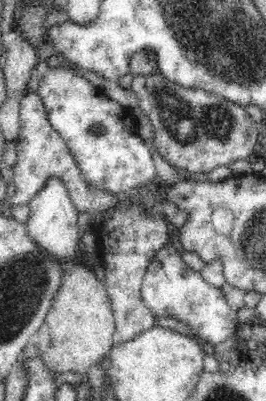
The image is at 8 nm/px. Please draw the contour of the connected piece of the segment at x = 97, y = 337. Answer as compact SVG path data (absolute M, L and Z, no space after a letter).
M73 264L69 271L61 276L61 286L57 288L51 306L39 330L33 334L32 341L39 350L39 357L53 374L77 372L87 374L92 367L99 365L110 355L114 345L115 322L112 304L105 283L95 277L93 270L81 264Z

